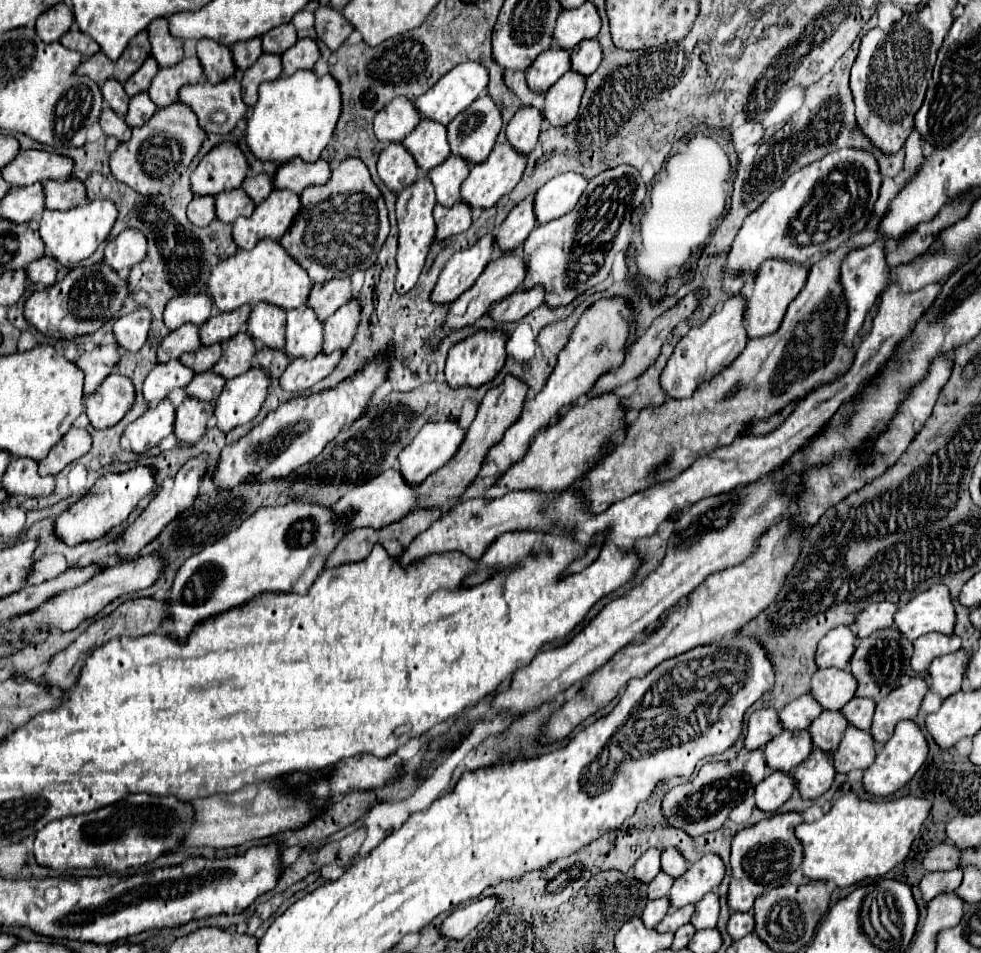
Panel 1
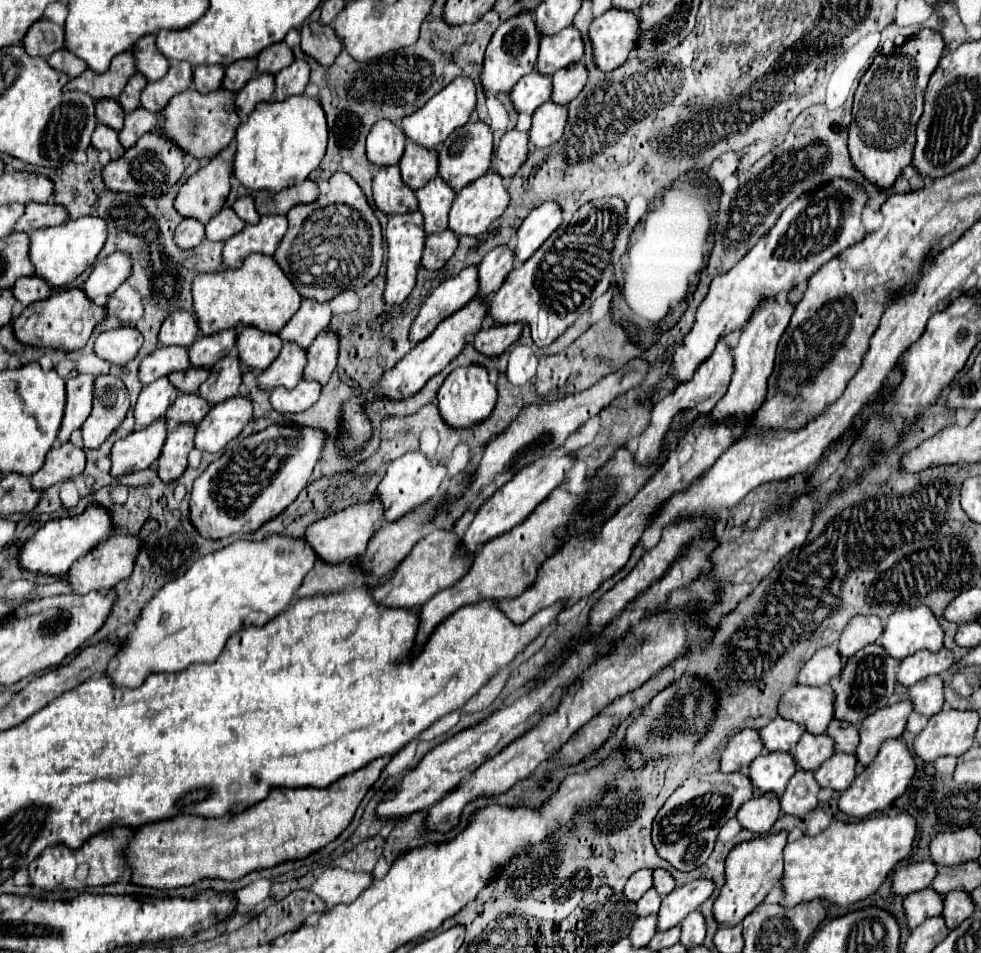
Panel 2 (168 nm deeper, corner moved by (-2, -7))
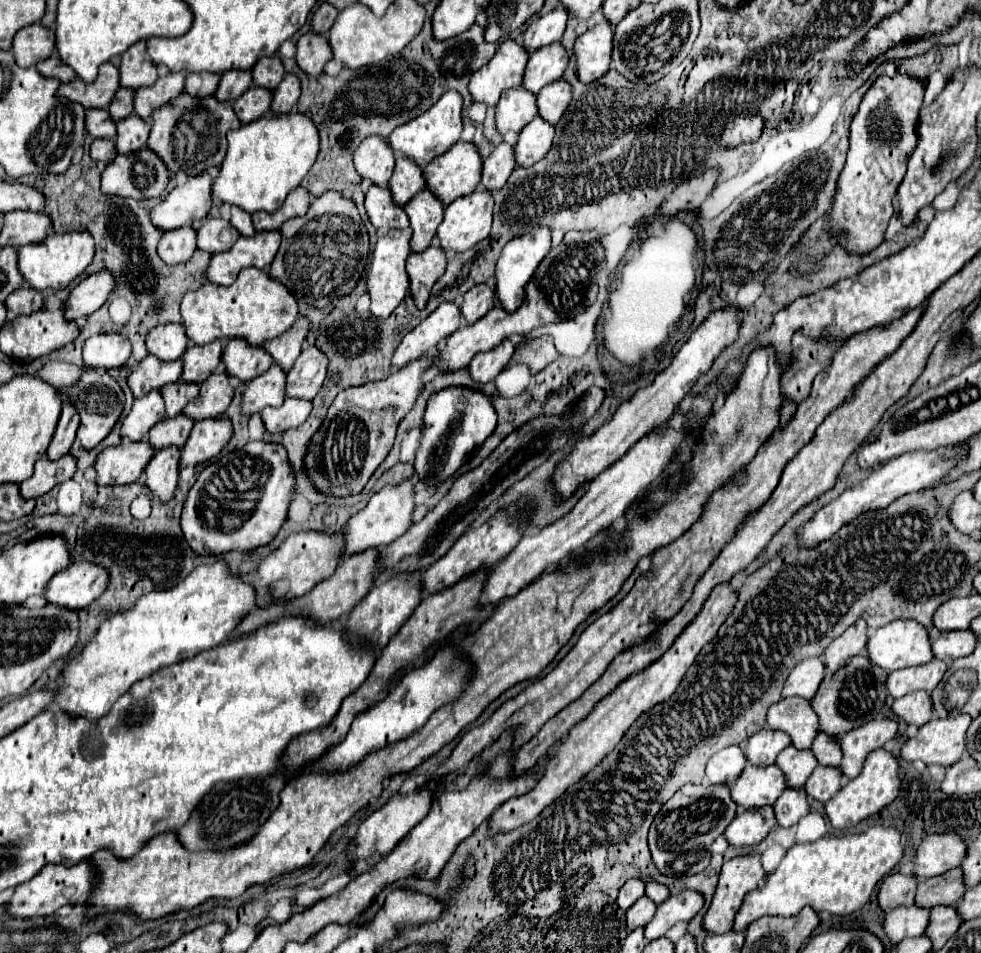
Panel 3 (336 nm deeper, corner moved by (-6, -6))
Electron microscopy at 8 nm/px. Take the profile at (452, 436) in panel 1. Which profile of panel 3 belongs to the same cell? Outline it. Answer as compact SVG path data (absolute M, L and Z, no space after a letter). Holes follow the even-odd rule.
M412 478L396 484L396 486L390 486L386 484L380 492L376 492L366 508L362 508L358 514L354 514L350 520L348 520L348 526L344 530L346 534L346 554L354 554L354 552L362 552L366 548L382 548L386 544L390 544L392 540L396 540L398 536L402 536L410 524L412 524L412 514L416 510L416 504L414 504L414 482Z

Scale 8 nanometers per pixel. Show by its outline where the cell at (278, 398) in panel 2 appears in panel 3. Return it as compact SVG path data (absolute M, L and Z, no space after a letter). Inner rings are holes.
M286 398L282 406L278 408L264 408L260 412L264 424L266 424L266 430L268 432L282 432L286 428L294 428L298 424L302 424L312 412L312 400L304 400L304 398Z

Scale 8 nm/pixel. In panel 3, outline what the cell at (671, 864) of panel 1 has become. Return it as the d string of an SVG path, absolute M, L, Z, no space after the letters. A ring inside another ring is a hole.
M648 882L646 884L646 896L650 900L654 900L656 904L662 904L668 896L670 896L670 890L666 884L660 884L660 882Z

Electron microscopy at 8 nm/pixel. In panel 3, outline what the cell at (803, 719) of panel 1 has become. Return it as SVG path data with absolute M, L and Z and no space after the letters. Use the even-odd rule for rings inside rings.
M764 728L762 732L756 732L748 740L744 752L746 752L746 758L750 764L768 766L768 764L774 764L776 756L790 744L792 744L792 740L790 740L790 736L786 736L786 732Z

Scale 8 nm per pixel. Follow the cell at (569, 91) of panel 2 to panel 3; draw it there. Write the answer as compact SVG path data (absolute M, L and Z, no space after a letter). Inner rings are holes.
M560 78L538 92L538 114L550 124L558 124L572 100L572 86Z

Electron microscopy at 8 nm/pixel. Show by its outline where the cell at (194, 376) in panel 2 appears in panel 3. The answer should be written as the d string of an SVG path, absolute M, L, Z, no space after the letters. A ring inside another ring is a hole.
M176 380L174 384L166 384L166 388L160 388L164 400L166 400L166 418L176 416L184 410L184 406L198 396L198 384L194 382L184 382L184 380Z

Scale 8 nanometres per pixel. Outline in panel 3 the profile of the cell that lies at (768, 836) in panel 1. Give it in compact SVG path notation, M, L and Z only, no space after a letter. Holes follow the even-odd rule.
M744 854L744 856L736 856L728 862L724 862L722 870L720 870L720 882L716 888L716 894L712 898L712 904L704 916L704 928L706 932L714 932L714 934L724 934L730 932L734 926L734 916L738 914L738 908L742 906L744 896L750 890L760 888L766 882L766 870L760 862L760 854Z

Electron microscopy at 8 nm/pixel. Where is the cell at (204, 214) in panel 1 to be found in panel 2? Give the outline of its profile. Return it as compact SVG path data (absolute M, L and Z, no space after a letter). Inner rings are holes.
M184 219L174 231L174 243L180 249L194 249L204 239L204 225L196 219Z

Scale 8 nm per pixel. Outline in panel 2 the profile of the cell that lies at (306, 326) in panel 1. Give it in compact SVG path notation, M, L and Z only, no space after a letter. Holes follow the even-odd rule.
M284 343L278 359L258 375L258 387L272 391L276 387L294 389L302 379L302 365L306 365L306 351L298 345Z

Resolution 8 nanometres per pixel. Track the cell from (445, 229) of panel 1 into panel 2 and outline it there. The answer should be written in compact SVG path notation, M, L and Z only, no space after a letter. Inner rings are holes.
M448 229L436 235L428 235L426 243L424 243L424 253L422 253L422 261L420 267L426 271L438 271L446 265L446 261L454 255L458 247L458 237L454 237L454 233L450 233Z

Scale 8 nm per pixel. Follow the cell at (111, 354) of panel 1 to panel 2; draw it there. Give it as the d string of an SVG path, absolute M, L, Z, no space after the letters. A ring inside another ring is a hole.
M76 375L66 381L66 407L60 425L58 441L66 443L72 431L80 429L92 409L92 387L94 375Z

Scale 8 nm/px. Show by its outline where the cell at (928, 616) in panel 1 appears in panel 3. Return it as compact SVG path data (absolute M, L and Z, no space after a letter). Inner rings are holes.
M894 620L868 638L868 654L874 664L886 668L886 672L918 666L934 660L932 644L926 626L918 620Z

